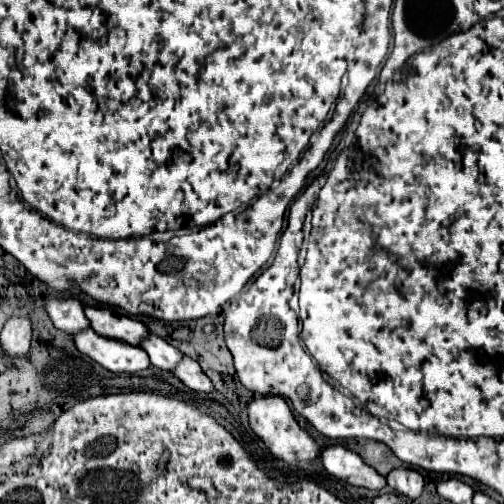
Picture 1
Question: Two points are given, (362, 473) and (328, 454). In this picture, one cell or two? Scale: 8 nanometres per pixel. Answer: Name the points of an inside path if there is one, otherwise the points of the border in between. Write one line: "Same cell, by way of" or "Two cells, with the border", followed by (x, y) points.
Same cell, by way of (345, 473)

